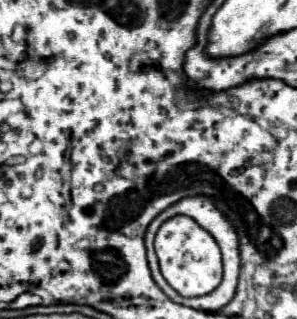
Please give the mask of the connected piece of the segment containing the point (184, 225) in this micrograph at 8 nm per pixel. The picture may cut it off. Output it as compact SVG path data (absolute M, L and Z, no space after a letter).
M186 215L166 221L156 235L156 255L160 259L160 271L164 279L184 297L202 297L214 291L222 281L222 257L220 247L208 231L204 231L194 219Z

